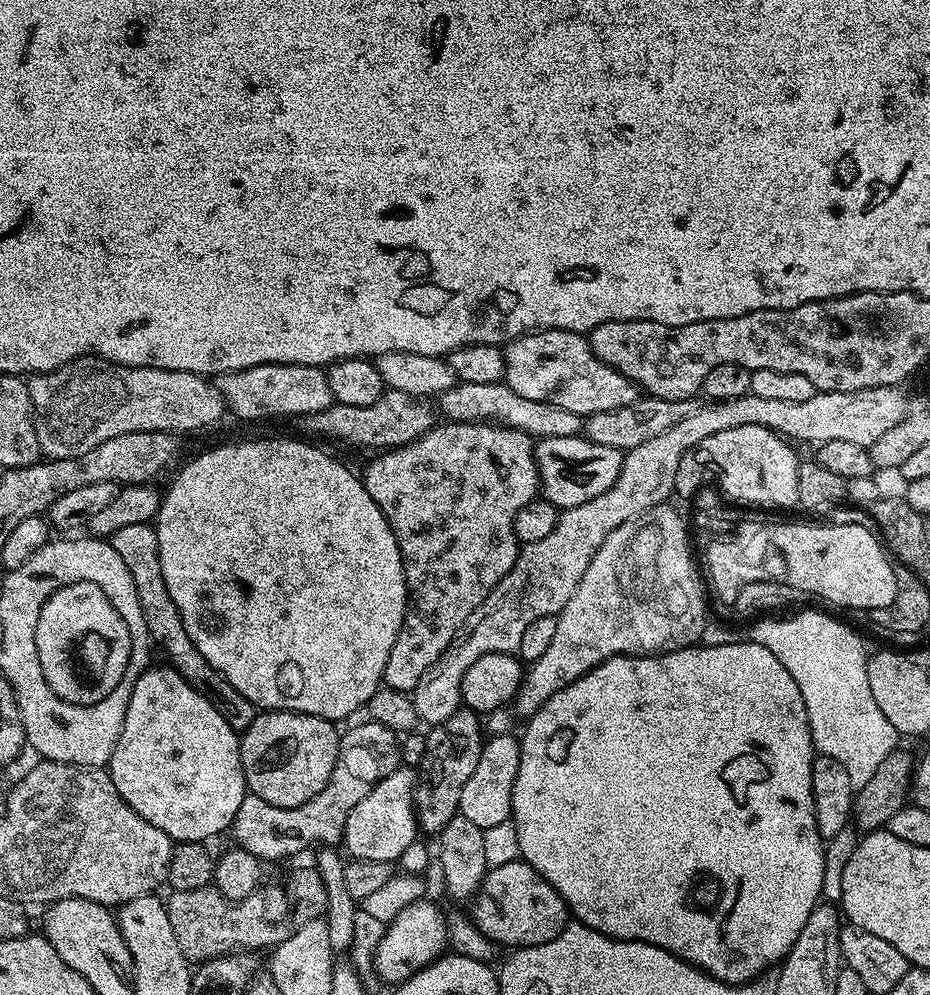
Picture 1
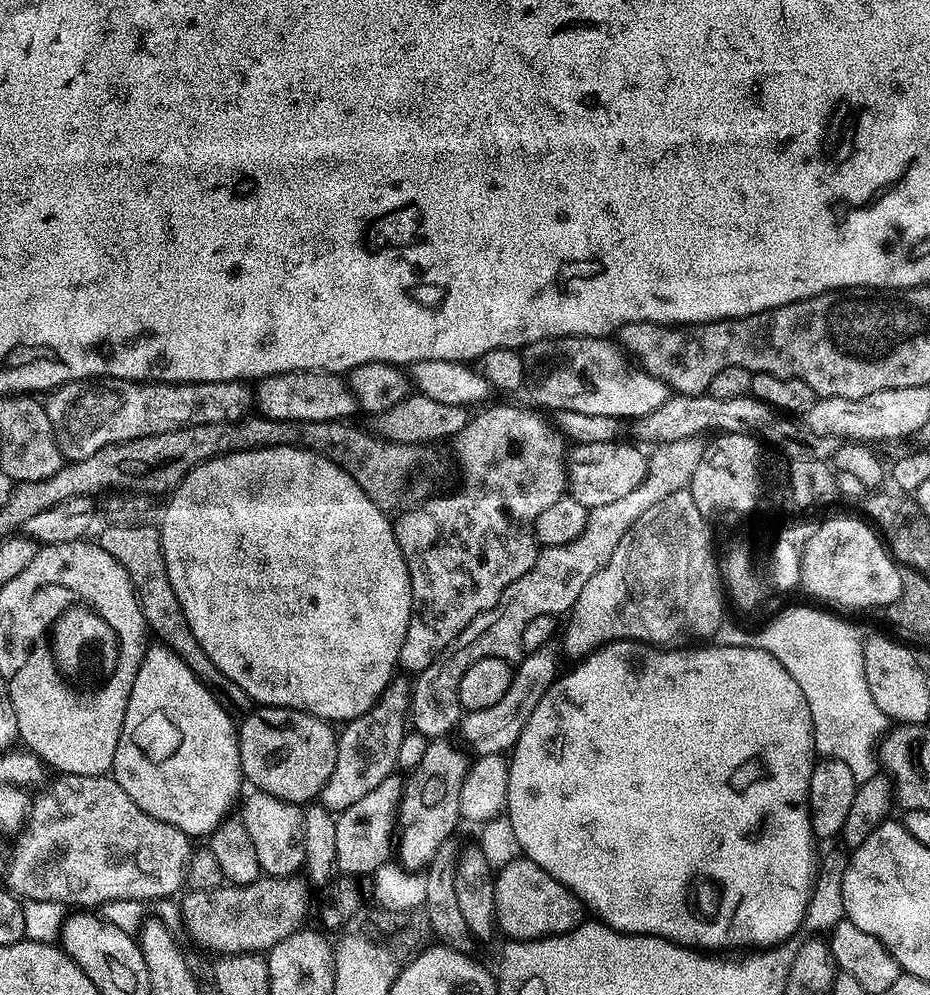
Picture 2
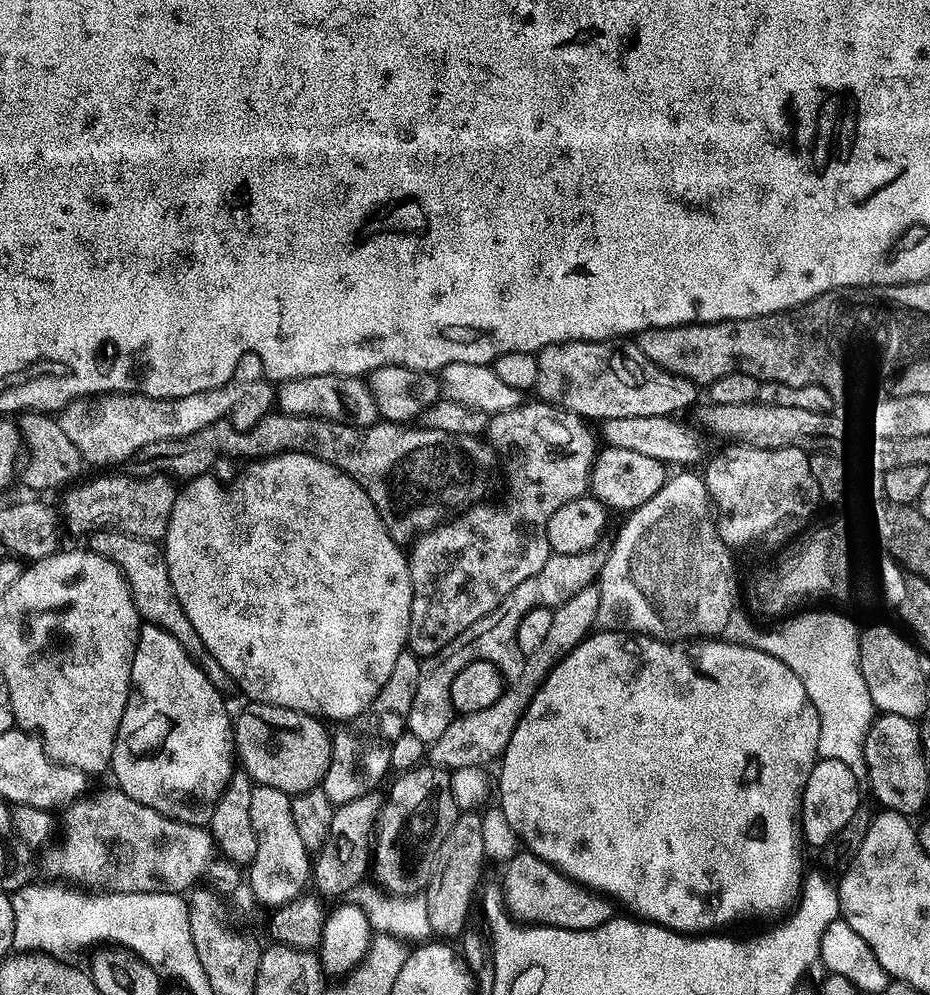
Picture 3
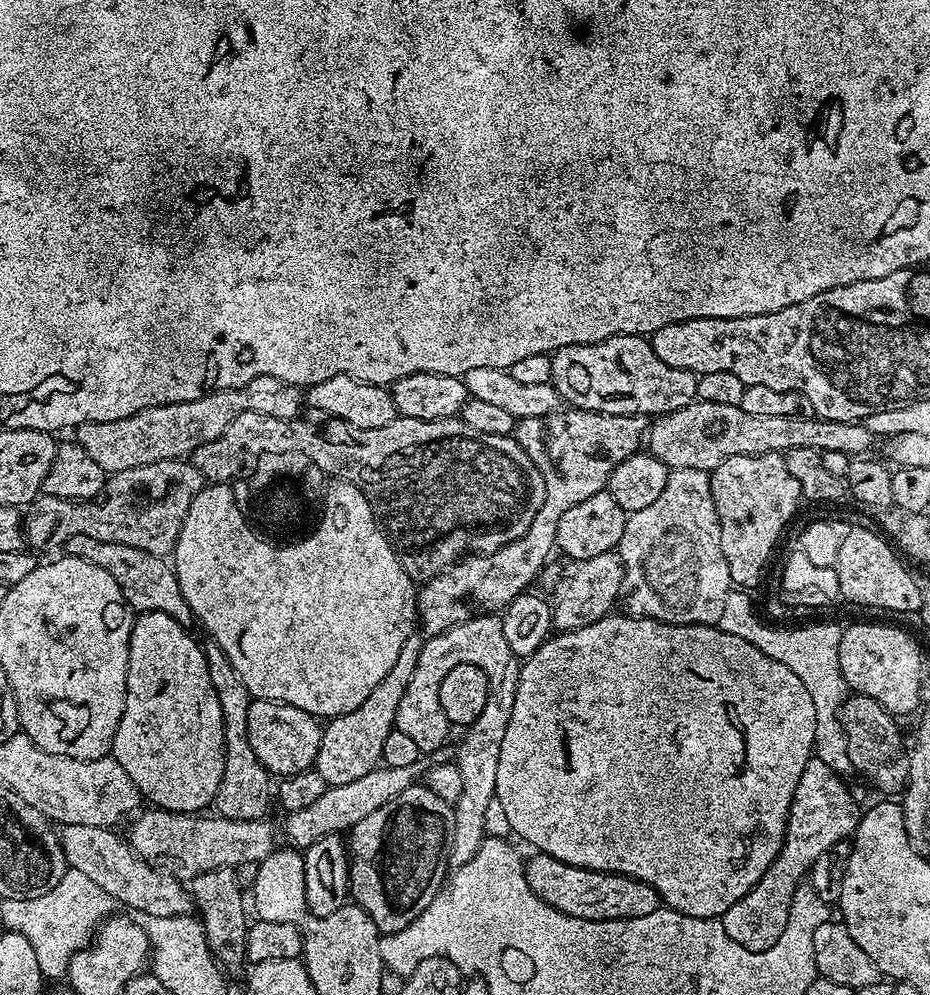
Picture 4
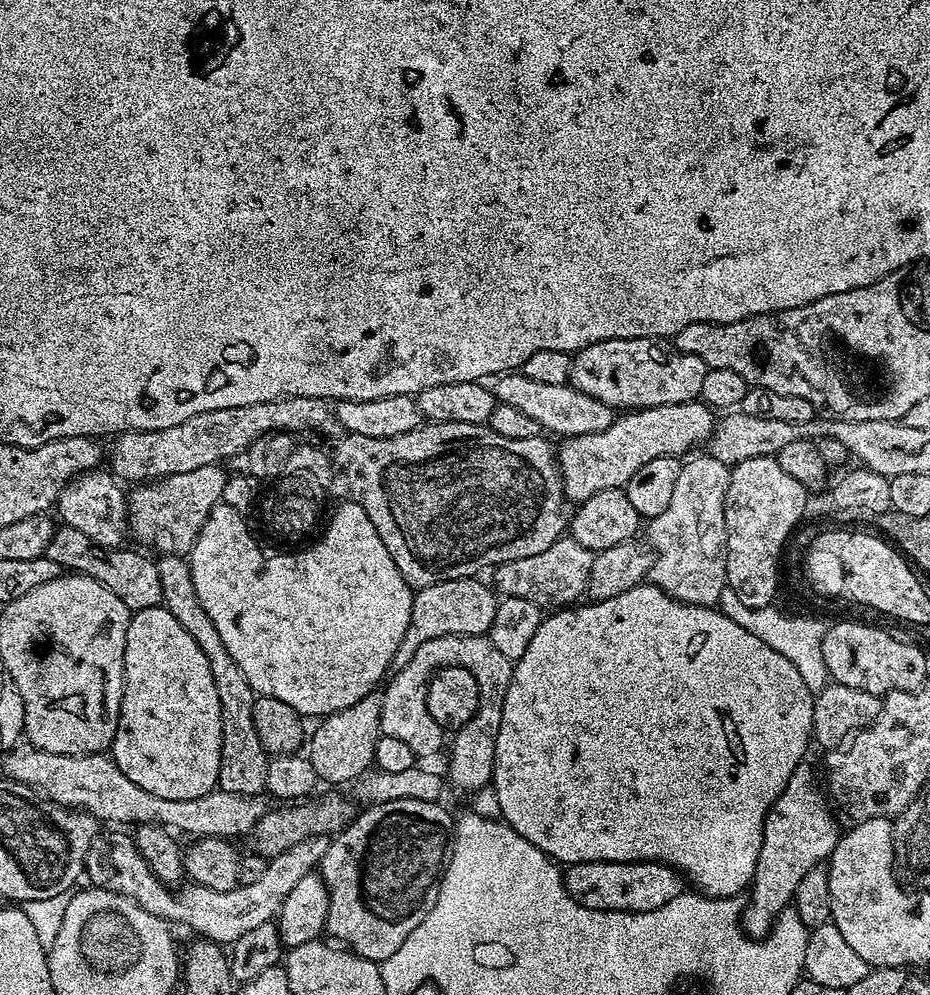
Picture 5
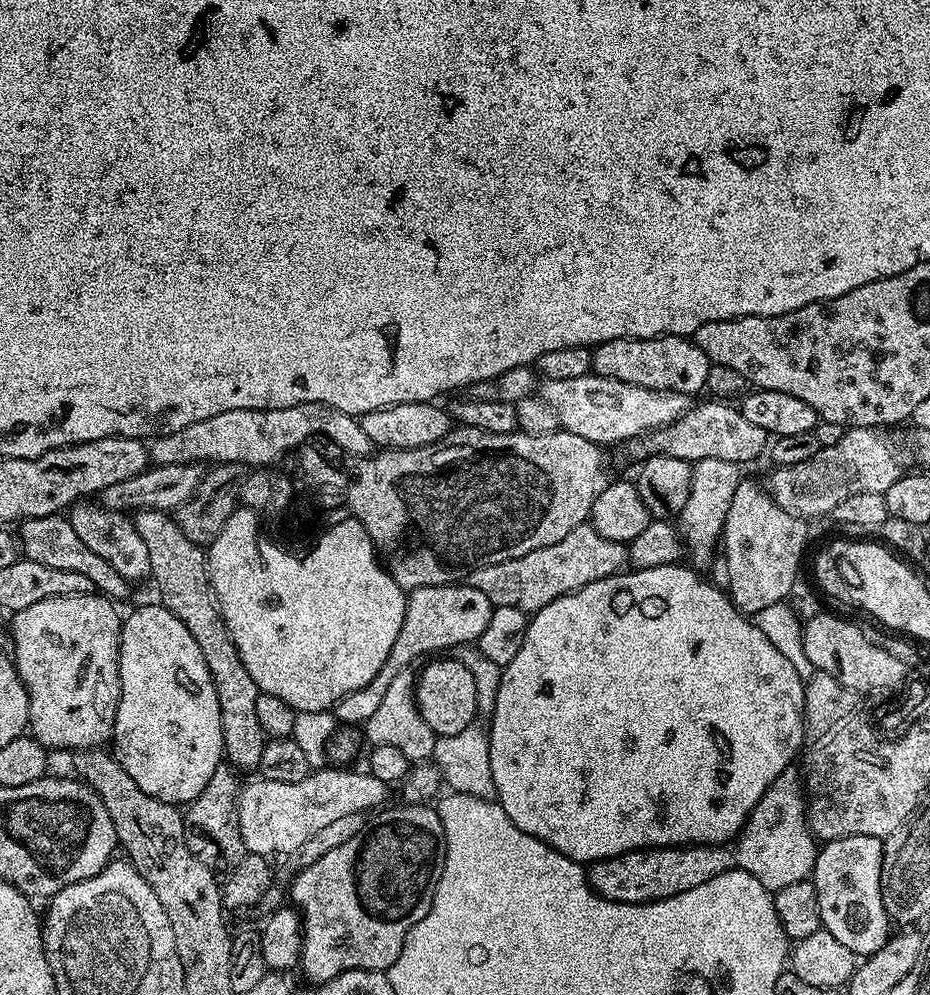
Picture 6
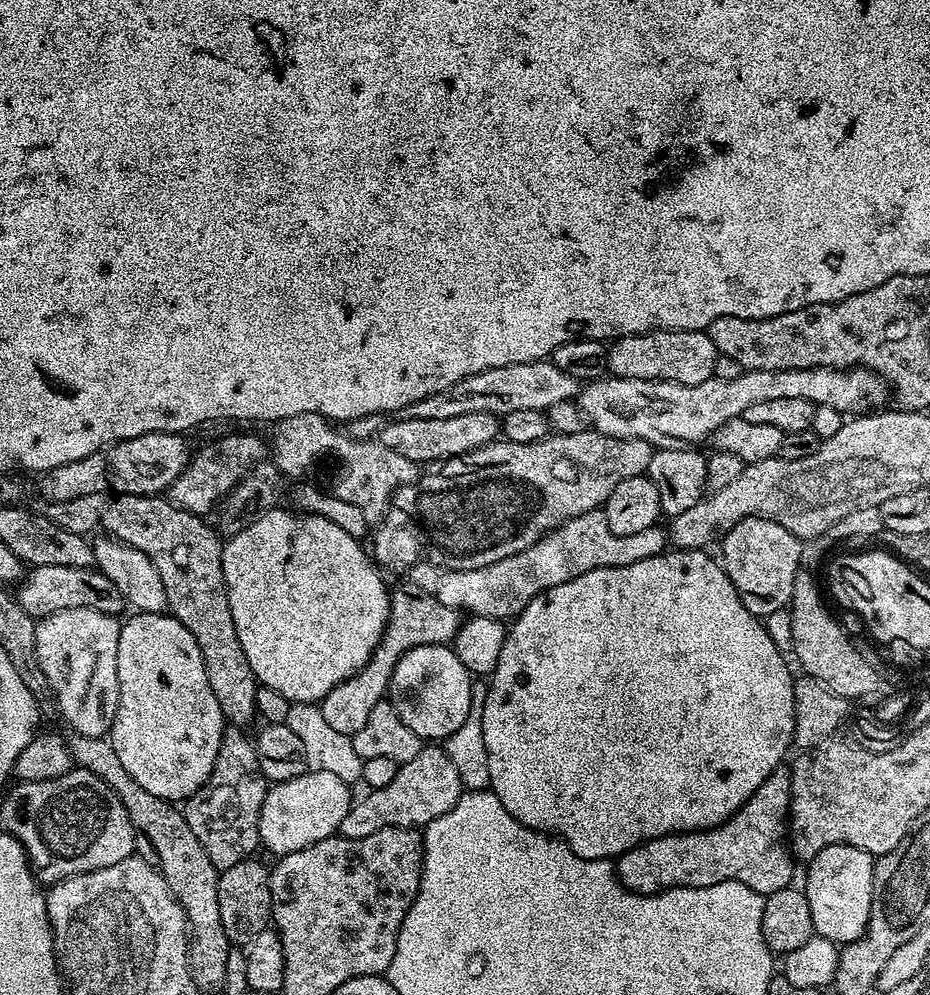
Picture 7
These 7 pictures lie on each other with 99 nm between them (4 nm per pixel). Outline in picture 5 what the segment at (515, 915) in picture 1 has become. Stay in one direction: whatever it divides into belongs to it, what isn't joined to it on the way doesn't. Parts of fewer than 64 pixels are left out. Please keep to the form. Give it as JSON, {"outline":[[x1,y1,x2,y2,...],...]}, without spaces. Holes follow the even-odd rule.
{"outline":[[603,860,578,862,563,869,564,891,590,910,607,912,649,912,666,906,670,898,685,891,686,881,675,868,654,860]]}

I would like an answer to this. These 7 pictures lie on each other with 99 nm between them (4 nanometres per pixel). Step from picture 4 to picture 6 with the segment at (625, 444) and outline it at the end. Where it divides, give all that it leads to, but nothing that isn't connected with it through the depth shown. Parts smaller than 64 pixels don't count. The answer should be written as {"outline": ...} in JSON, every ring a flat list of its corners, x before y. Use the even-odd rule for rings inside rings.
{"outline":[[715,398,706,400,705,404,700,404,697,408,696,405,689,407,688,412,670,426,645,432,631,445,633,454,640,456,639,458,658,455,682,458,689,462,718,458,722,462,741,466,747,466,751,460,758,459,763,454,764,447,770,443,768,432,746,422,739,407]]}

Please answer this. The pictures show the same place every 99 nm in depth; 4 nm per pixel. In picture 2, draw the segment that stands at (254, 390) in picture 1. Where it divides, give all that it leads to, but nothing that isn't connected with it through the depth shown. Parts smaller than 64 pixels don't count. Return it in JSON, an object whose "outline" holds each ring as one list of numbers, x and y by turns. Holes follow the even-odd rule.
{"outline":[[283,372,265,376,255,385,259,415,275,420,301,420,302,422,345,422,357,415,358,405,347,379,335,372]]}

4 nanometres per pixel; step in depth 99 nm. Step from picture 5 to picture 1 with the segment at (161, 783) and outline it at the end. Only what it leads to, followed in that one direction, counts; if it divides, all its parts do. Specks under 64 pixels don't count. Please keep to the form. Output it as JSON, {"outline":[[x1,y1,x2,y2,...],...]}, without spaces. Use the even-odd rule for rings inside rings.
{"outline":[[152,666,145,670,138,678,136,689,130,694,130,706,126,710,122,734,118,738,118,742,112,751,110,775,120,797,122,797,137,814,142,818,146,818,146,822,158,826,158,830,165,832,172,841,183,842,185,840,195,840,197,842,208,842,211,836,216,836,219,832,227,833,229,829,231,829,232,822,238,814,238,806,242,806,246,795,244,771,242,770,242,762,240,761,240,736,228,725,226,718,222,718,222,714,218,714,218,710,214,710,214,706,197,688,193,688,191,684,185,682,185,680,176,673,175,668,171,666,163,667,164,668,155,668,155,666]]}

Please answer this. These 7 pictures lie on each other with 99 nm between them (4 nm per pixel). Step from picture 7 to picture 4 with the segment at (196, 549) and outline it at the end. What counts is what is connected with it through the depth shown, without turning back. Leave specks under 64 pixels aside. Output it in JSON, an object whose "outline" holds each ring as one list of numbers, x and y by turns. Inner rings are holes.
{"outline":[[210,638,203,641,204,657,208,663,210,682,214,682,214,694,218,694,218,702,222,706,222,726,224,727,224,765,222,766,222,782,218,786,218,794,214,808,219,815,228,820,263,820,270,800,268,780,270,774,258,762,250,738,246,734,246,714,253,697,249,696,242,678,238,678,238,670,226,658,226,654]]}

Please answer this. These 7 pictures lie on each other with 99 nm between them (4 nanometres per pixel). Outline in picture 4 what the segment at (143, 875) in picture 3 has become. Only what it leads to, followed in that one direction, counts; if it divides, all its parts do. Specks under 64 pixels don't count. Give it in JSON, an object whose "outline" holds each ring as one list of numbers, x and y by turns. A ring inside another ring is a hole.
{"outline":[[155,806,147,810,131,821,132,833,126,839,136,855,181,882,191,882,206,870,234,869,242,862,260,864,278,847,276,832,267,819,228,820,219,814,166,812]]}

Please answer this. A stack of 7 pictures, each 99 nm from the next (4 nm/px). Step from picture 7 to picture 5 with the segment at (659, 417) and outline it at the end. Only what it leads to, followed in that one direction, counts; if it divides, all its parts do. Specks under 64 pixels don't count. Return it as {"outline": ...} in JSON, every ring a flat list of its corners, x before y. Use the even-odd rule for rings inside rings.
{"outline":[[520,370,495,377,494,395,499,403,514,406,522,410,522,414,534,418,545,433,557,432,560,438,604,432,614,419,614,410,610,405,598,402,598,398,590,398,590,394,582,394,571,383,546,385,524,376]]}

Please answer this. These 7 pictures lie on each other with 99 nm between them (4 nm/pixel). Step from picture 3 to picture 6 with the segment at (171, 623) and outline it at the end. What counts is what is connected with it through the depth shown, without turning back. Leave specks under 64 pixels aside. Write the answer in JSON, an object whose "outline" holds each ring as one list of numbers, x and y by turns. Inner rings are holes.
{"outline":[[63,515,30,518,23,521,19,528,20,550,27,559,42,562,42,566,54,566,54,570,74,570,74,574,83,574,86,578,90,578,97,593,113,601,120,602,120,599,127,594,130,588,129,581,122,579,118,570,114,570,114,566,106,562,106,558,98,558,98,554,94,554,94,550,90,550,90,546,86,546,86,542,78,538,74,526]]}

